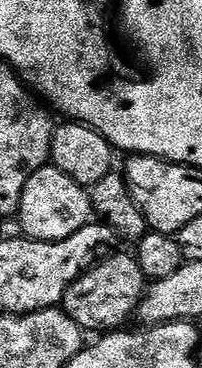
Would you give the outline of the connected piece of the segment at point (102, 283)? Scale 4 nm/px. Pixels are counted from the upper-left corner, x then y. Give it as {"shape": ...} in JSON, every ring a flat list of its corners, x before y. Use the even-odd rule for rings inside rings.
{"shape":[[115,253,110,258,95,263,83,271,76,281,72,281,64,293,60,307,68,317,72,317,72,321,76,321,83,332,109,333,125,328,129,324,126,322,135,318,147,286,146,274,140,269,137,258,133,254]]}

